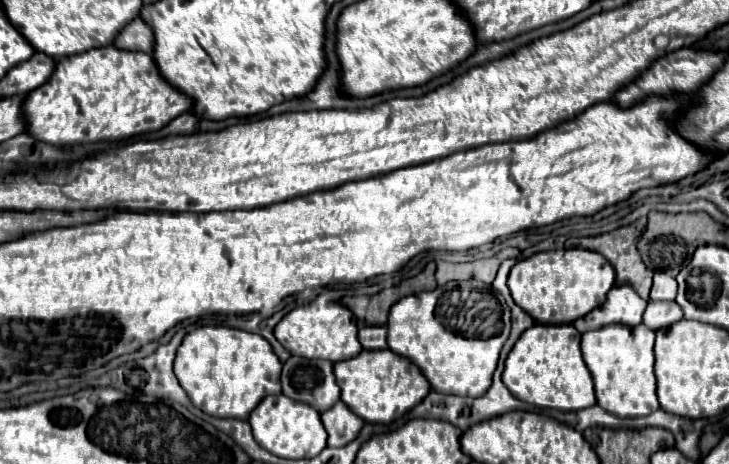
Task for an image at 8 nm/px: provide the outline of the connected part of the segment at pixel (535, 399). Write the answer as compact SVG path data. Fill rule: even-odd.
M534 324L526 330L506 358L502 382L518 400L540 408L578 412L596 404L592 376L580 354L580 332L572 324Z

